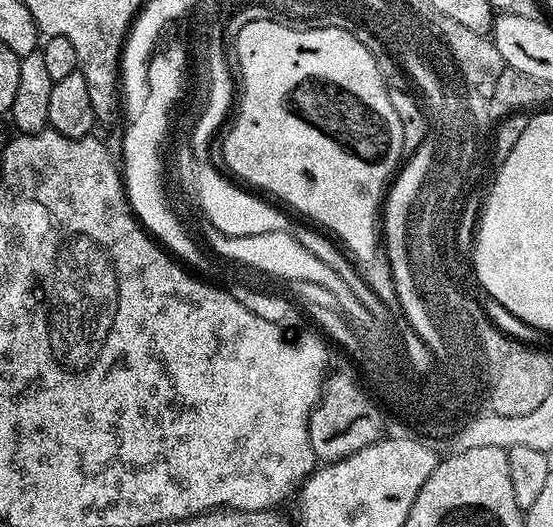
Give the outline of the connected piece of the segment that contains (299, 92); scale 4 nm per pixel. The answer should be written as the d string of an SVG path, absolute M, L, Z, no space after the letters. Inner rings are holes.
M265 18L245 24L244 27L236 31L238 39L234 42L234 50L238 53L238 66L242 69L242 103L237 103L236 112L238 108L238 115L234 118L234 127L227 132L226 143L222 146L222 154L226 157L227 168L225 167L225 169L235 179L243 178L243 180L238 180L243 183L251 182L251 184L246 183L251 187L259 186L259 188L254 187L259 191L267 190L267 192L262 191L267 195L275 194L275 196L270 196L277 199L279 203L287 202L287 204L282 204L289 207L291 211L299 210L303 214L303 216L301 215L303 219L317 224L323 231L333 235L344 247L345 253L352 259L355 269L358 270L358 274L367 282L368 286L372 287L381 297L389 297L394 291L394 278L389 257L386 255L380 215L384 210L384 195L400 166L398 158L400 159L402 154L404 136L398 132L396 108L392 108L381 68L373 63L368 48L356 36L347 31L342 31L338 27L320 27L318 25L310 28L312 30L297 30L294 26L285 26L283 22L282 20L270 21Z

